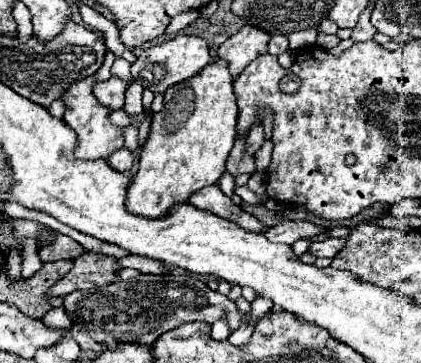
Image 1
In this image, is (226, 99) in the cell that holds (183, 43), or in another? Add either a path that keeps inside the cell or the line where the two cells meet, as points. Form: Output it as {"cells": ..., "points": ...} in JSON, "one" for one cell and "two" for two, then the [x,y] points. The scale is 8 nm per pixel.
{"cells":"two","points":[[163,93],[174,86],[174,84],[179,84],[198,74],[204,66],[207,66],[213,60],[213,56]]}

